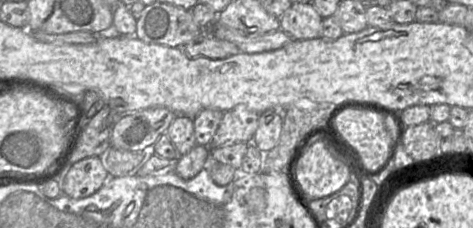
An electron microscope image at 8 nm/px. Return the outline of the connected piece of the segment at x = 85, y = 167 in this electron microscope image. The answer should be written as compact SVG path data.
M99 156L84 158L67 171L62 192L73 199L89 197L104 185L108 176Z

